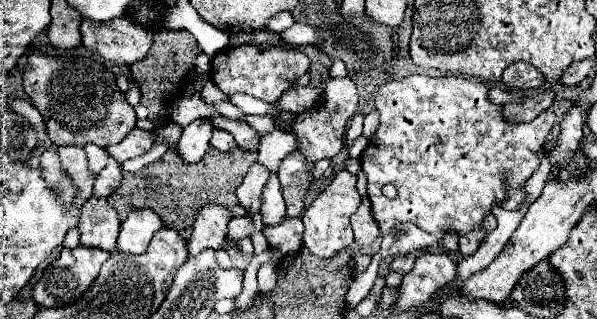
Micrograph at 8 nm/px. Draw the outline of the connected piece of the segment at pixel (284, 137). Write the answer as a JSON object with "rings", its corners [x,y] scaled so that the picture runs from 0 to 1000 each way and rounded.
{"rings":[[[457,404],[454,417],[437,429],[434,517],[441,517],[451,542],[464,542],[471,498],[487,473],[494,473],[494,461],[497,461],[497,429],[491,417]]]}

